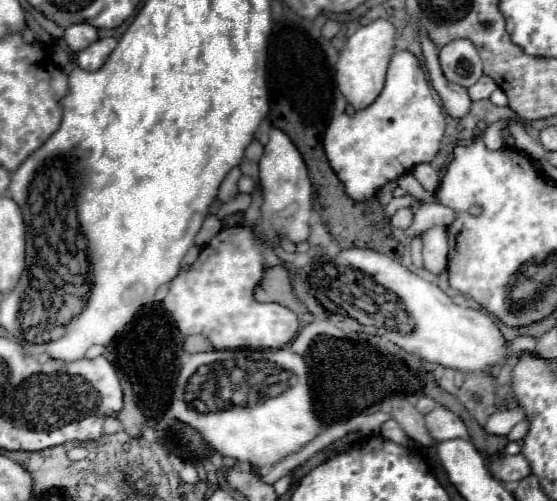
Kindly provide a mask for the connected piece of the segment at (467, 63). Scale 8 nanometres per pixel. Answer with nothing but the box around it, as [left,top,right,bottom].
[439,39,483,87]

